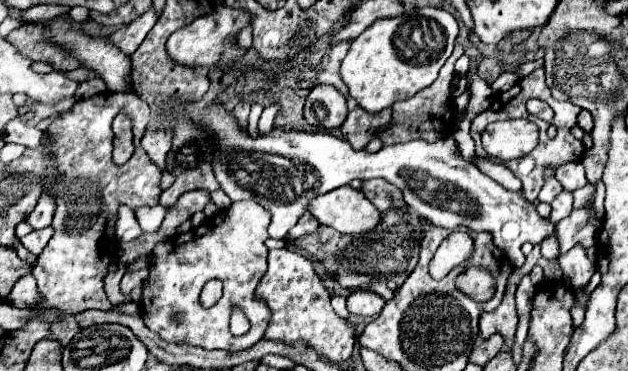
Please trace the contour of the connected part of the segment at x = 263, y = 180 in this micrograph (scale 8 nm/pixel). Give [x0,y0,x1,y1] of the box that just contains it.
[161,99,553,267]

